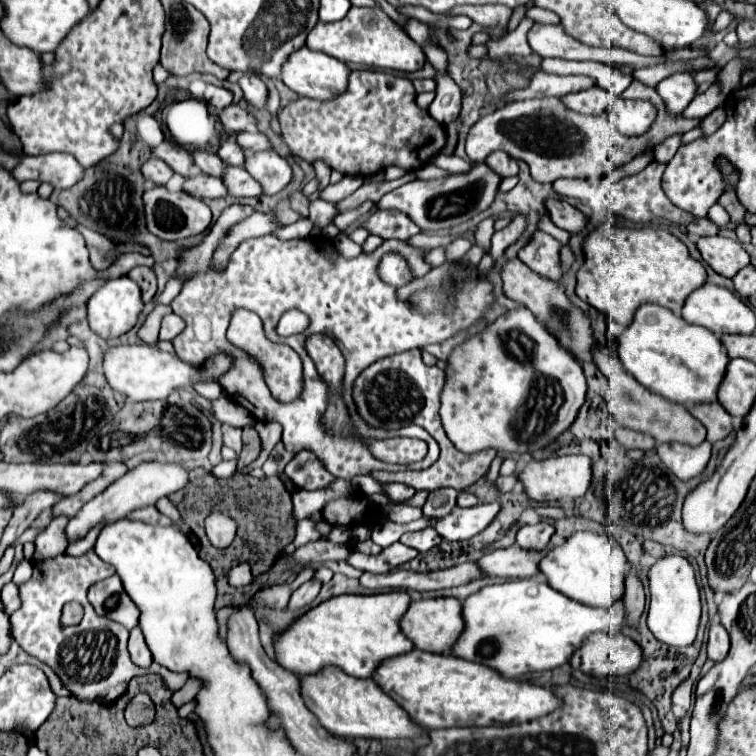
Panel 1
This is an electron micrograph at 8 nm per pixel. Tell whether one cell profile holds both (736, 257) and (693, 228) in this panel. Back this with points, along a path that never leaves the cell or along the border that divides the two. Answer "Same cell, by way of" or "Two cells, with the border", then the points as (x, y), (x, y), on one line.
Two cells, with the border (696, 239), (700, 237), (719, 235), (721, 232)

